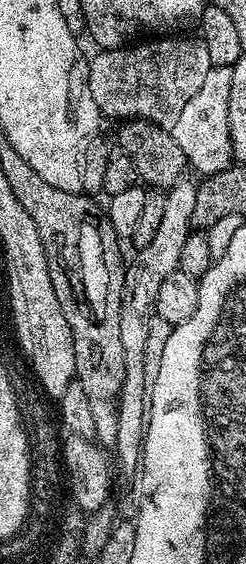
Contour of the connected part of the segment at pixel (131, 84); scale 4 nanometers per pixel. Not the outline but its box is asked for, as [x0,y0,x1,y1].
[86,34,212,126]

